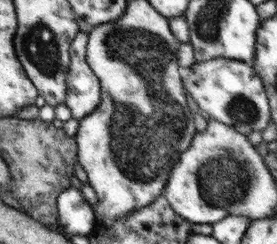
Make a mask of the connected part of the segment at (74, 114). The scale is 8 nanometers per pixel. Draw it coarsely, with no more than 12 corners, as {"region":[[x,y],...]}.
{"region":[[89,34],[72,43],[65,104],[71,117],[90,115],[101,102],[100,80],[86,59]]}

